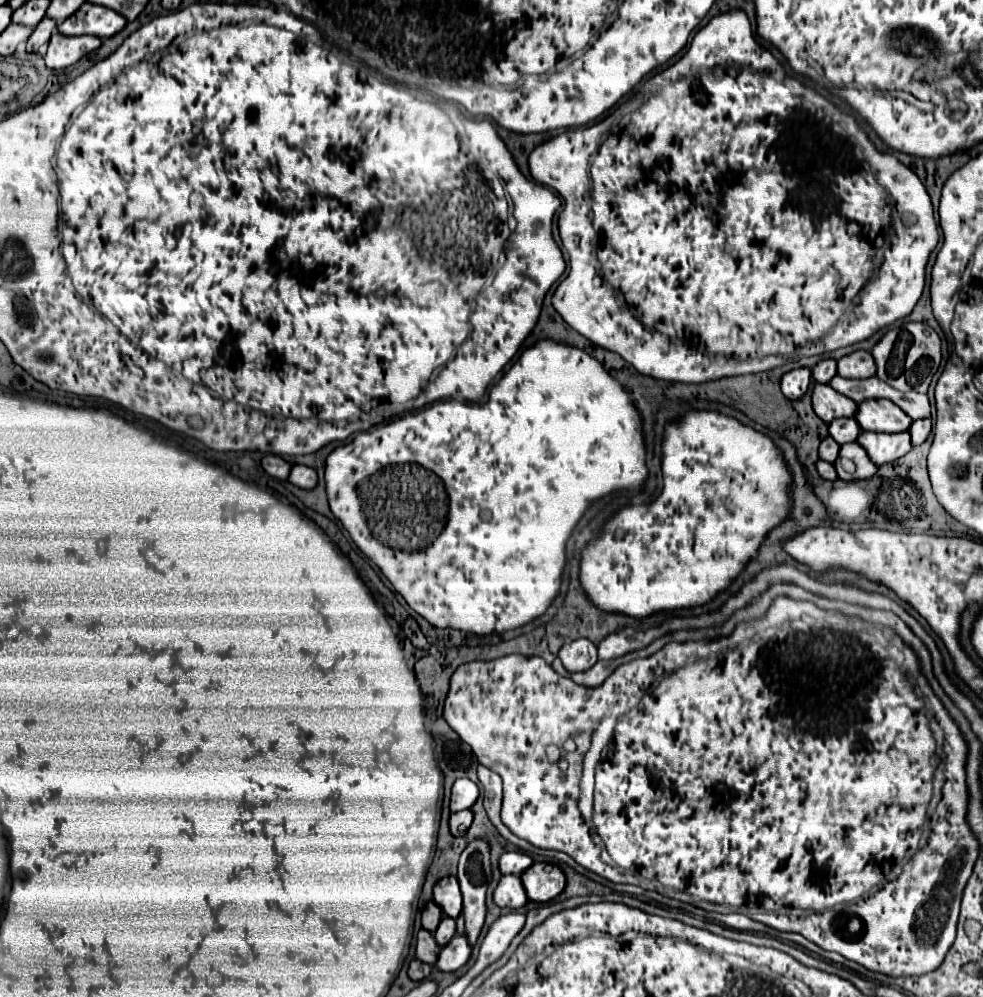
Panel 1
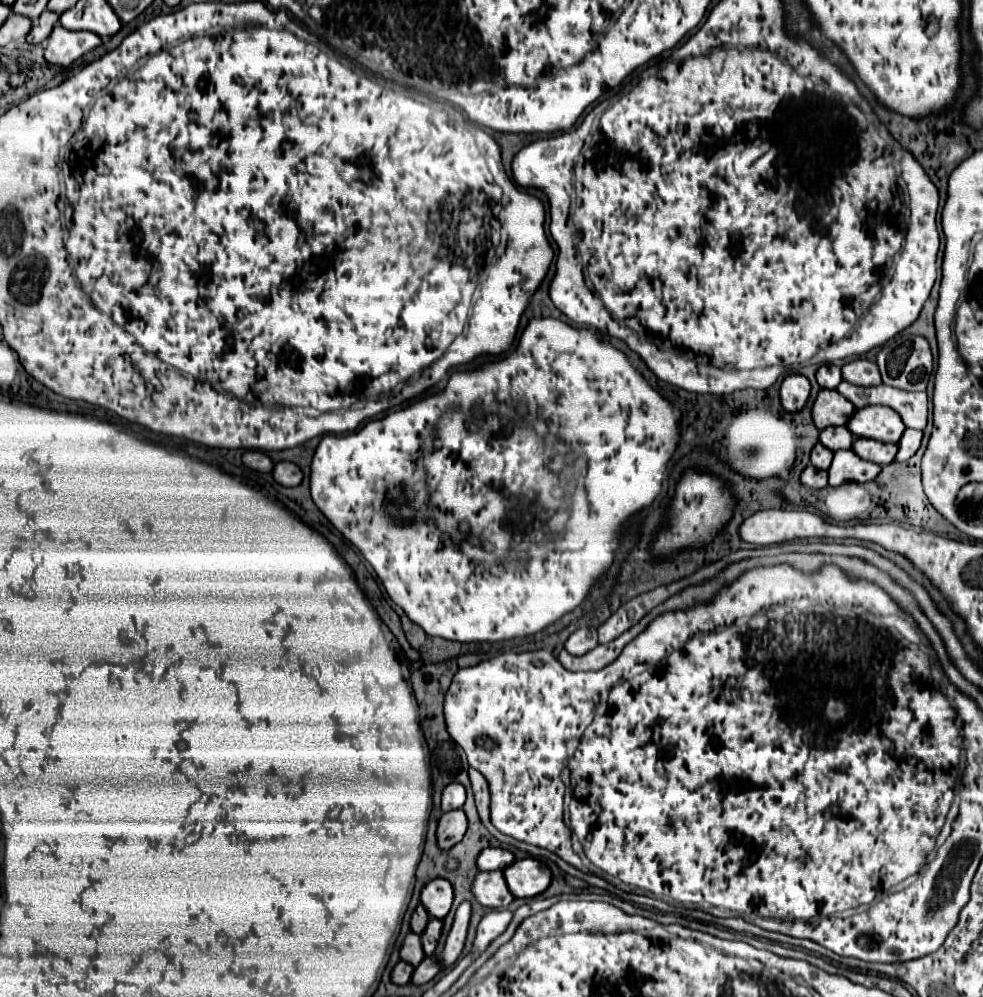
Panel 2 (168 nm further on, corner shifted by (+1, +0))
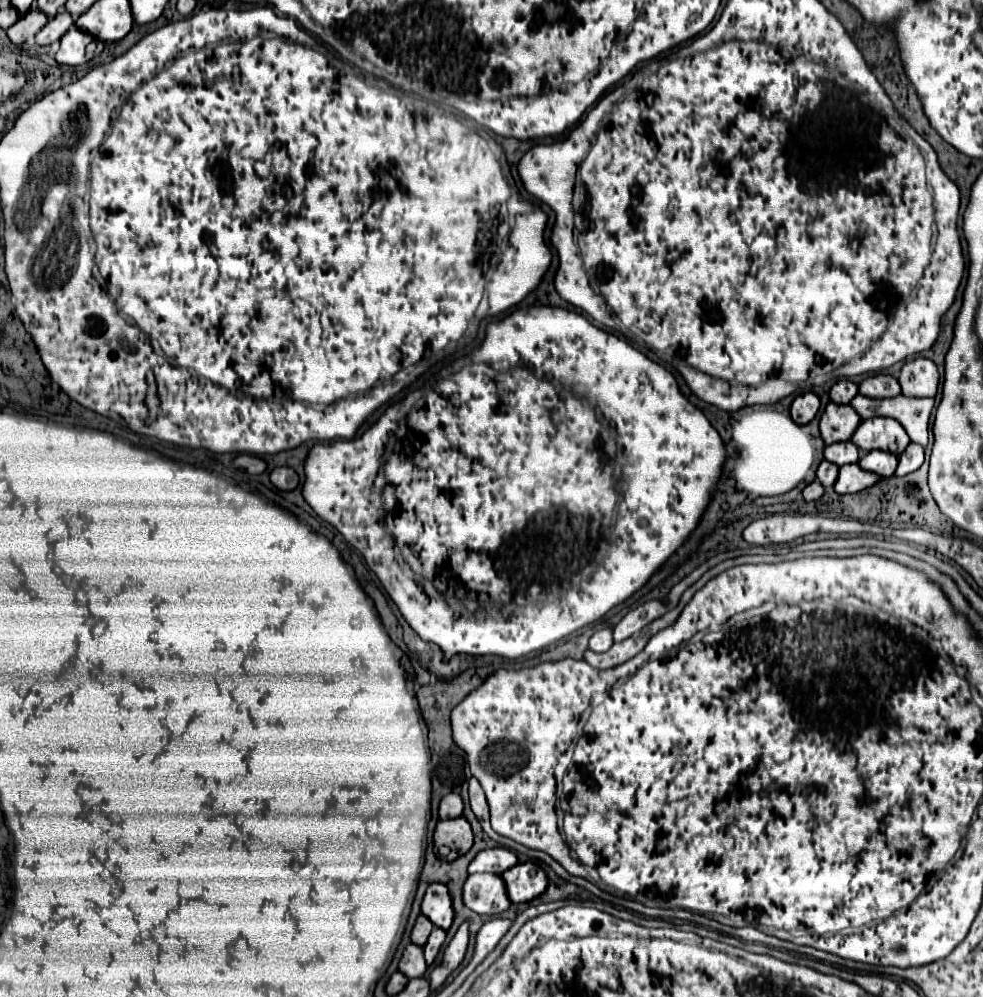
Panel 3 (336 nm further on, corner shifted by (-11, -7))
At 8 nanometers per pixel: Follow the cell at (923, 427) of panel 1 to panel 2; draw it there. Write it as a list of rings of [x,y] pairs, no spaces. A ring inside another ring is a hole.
[[[905,430],[903,432],[903,436],[901,436],[901,440],[897,442],[899,444],[899,450],[897,450],[897,456],[895,456],[895,462],[905,462],[905,460],[909,460],[915,452],[917,452],[917,448],[919,448],[919,444],[921,444],[921,438],[923,438],[923,432],[919,432],[919,430]]]

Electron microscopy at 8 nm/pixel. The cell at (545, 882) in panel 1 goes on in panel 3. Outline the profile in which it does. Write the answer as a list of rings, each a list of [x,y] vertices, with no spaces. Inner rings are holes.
[[[519,863],[503,873],[507,895],[511,903],[527,903],[547,891],[549,879],[535,863]]]

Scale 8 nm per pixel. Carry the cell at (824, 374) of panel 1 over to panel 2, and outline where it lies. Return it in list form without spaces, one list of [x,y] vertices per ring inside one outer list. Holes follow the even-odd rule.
[[[825,364],[817,370],[817,382],[821,388],[827,388],[827,390],[835,390],[841,382],[841,368],[839,366],[833,366],[833,364]]]

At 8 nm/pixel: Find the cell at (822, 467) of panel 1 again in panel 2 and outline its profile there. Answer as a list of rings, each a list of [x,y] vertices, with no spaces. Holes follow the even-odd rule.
[[[807,466],[801,472],[801,484],[807,488],[825,488],[827,486],[827,472],[821,472],[813,466]]]

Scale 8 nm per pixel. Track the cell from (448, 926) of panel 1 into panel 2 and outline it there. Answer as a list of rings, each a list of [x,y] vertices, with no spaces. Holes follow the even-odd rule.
[[[431,918],[429,924],[427,924],[427,928],[425,928],[425,932],[421,934],[421,944],[423,944],[425,956],[431,956],[433,954],[439,936],[441,936],[441,920]]]

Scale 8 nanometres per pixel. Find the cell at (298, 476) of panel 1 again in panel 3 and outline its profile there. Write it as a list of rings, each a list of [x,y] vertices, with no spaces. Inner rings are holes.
[[[277,467],[271,471],[271,481],[283,491],[293,491],[299,485],[299,475],[291,467]]]

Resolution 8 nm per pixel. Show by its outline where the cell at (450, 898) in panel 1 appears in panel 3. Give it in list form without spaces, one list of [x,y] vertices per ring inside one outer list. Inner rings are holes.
[[[431,883],[427,887],[421,911],[423,911],[423,915],[427,915],[431,919],[431,923],[435,927],[441,927],[447,931],[451,927],[453,915],[455,915],[449,889],[443,883]]]

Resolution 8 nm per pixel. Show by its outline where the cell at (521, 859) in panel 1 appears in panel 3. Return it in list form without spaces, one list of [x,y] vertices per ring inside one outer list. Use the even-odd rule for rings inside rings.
[[[495,847],[495,849],[485,849],[477,853],[477,857],[469,865],[469,873],[493,873],[493,875],[503,875],[507,869],[515,867],[519,861],[513,851],[505,847]]]

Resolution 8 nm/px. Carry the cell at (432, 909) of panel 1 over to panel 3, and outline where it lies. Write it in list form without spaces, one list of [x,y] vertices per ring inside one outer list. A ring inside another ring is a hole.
[[[419,915],[419,917],[417,917],[417,923],[415,923],[415,927],[413,927],[413,933],[411,933],[411,941],[413,941],[415,945],[423,947],[423,945],[427,943],[427,939],[429,939],[431,929],[433,929],[433,923],[431,923],[425,915]]]

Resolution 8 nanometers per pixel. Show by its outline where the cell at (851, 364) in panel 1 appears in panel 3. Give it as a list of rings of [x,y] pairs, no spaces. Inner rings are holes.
[[[877,373],[859,383],[859,393],[867,397],[895,397],[901,393],[901,387],[895,377]]]

